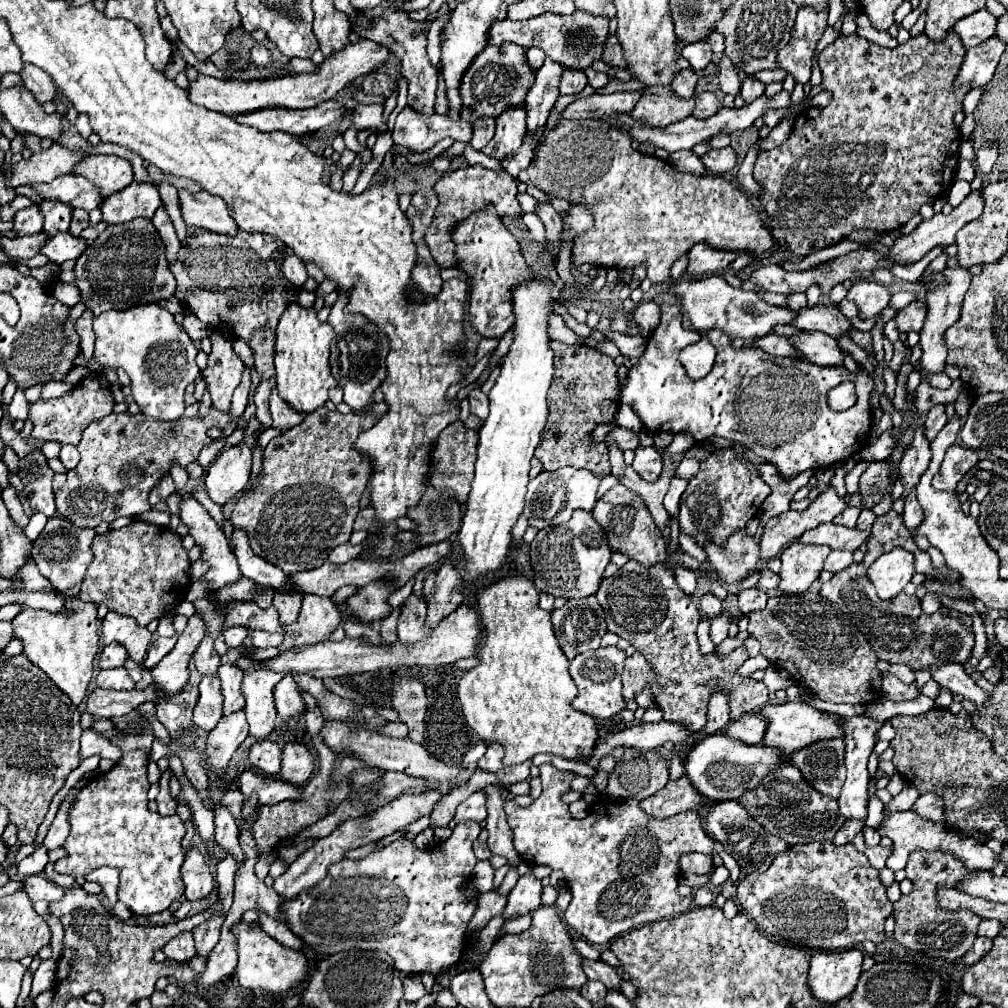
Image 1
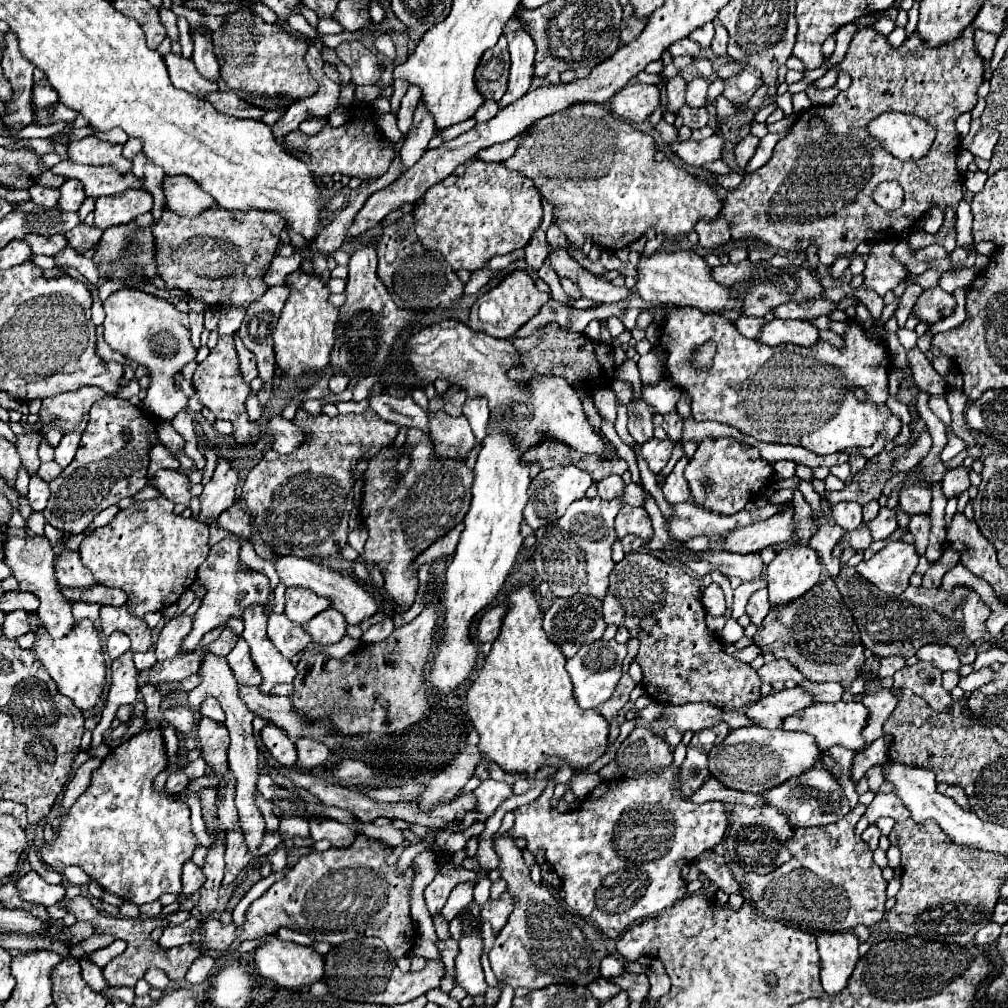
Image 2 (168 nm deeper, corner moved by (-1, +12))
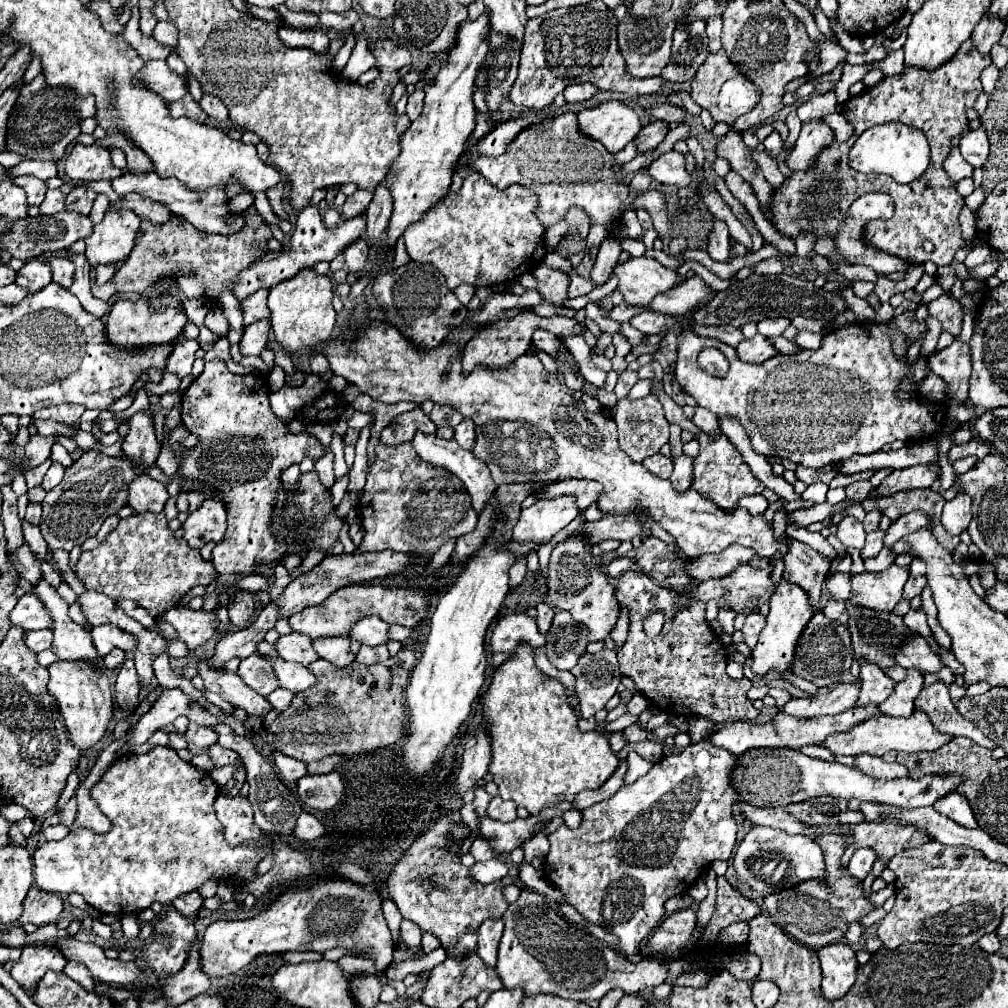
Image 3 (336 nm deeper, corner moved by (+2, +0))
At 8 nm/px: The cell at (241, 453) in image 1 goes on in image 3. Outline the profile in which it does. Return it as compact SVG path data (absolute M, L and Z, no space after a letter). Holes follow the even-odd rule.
M207 498L201 508L197 508L183 522L183 538L191 548L201 548L207 542L223 540L227 530L227 508L217 498Z

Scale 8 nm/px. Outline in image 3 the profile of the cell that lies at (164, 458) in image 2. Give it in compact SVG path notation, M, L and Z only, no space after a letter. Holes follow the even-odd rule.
M139 412L129 418L129 434L123 440L123 452L137 462L141 470L155 466L161 444L155 438L151 412Z

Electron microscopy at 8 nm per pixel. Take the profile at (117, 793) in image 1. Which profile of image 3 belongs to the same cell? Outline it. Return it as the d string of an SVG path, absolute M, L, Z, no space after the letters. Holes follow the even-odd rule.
M153 746L145 754L121 756L91 788L91 798L113 822L113 830L95 834L91 828L77 828L63 840L39 846L33 852L35 884L45 892L63 896L79 892L91 908L127 916L149 908L153 902L169 906L207 878L237 876L245 880L255 898L261 898L275 886L289 886L311 876L309 860L287 842L229 846L211 808L217 794L219 786L213 778L183 762L173 748ZM273 852L273 868L257 878L253 870Z

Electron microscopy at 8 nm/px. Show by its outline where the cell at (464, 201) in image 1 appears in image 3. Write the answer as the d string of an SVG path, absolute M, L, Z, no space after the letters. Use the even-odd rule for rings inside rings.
M471 172L459 192L449 192L443 200L439 200L433 208L429 208L419 222L413 222L405 232L403 240L407 246L407 254L415 262L431 262L439 272L447 278L447 286L455 290L459 284L471 284L475 288L489 288L499 282L507 282L519 278L523 272L531 272L535 264L545 258L543 234L545 228L535 220L535 204L537 196L527 186L513 184L505 190L495 188L487 182L479 172Z

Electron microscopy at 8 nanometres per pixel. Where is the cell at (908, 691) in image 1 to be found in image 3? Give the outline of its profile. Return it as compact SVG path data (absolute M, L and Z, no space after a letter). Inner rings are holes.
M937 680L931 686L925 686L915 698L915 708L929 716L935 730L949 736L967 736L979 746L995 748L995 744L975 724L971 724L967 718L963 718L957 712L957 708L949 698L947 684L943 680Z

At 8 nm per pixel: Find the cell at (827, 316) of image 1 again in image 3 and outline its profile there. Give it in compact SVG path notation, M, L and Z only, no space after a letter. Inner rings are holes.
M767 318L767 320L761 320L757 328L759 328L759 334L771 338L771 336L781 336L789 328L789 324L791 320L787 318Z

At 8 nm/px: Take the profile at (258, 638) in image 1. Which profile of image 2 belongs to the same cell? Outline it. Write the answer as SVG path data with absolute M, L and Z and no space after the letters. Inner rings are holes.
M272 612L268 620L268 638L286 658L294 658L312 642L310 634L300 624L294 624L284 614L276 612Z

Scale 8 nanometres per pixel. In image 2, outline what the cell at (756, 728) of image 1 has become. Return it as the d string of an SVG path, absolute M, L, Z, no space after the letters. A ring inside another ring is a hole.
M794 686L790 690L782 690L782 692L764 696L754 706L746 708L744 714L752 718L756 726L780 728L786 716L792 716L800 712L802 708L808 708L810 704L816 704L814 696L802 686Z

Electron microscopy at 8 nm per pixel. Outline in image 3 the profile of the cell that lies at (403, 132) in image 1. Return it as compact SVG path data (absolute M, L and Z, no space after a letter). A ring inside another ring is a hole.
M417 88L417 90L409 96L409 102L407 102L407 116L409 116L409 120L419 118L421 110L423 110L423 90Z

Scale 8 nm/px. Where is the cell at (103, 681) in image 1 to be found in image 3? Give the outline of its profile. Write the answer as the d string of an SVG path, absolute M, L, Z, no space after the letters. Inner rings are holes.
M125 660L123 666L119 668L117 680L115 680L115 700L117 700L119 710L131 712L139 702L139 690L141 688L139 688L133 660Z

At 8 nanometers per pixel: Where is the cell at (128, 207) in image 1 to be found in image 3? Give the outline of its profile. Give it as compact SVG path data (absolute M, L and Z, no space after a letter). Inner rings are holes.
M109 208L103 220L95 224L93 234L85 238L85 256L91 268L95 268L97 264L111 264L127 258L135 244L139 224L141 218L135 212Z

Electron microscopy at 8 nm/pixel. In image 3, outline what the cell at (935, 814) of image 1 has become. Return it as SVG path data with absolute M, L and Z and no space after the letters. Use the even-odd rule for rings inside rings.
M953 792L953 794L947 794L947 796L943 796L941 800L937 800L937 802L933 804L933 808L935 808L937 812L945 814L947 818L955 820L957 824L965 826L965 828L977 828L975 816L973 816L973 812L971 812L965 796L961 796L961 794L955 794L955 792Z

